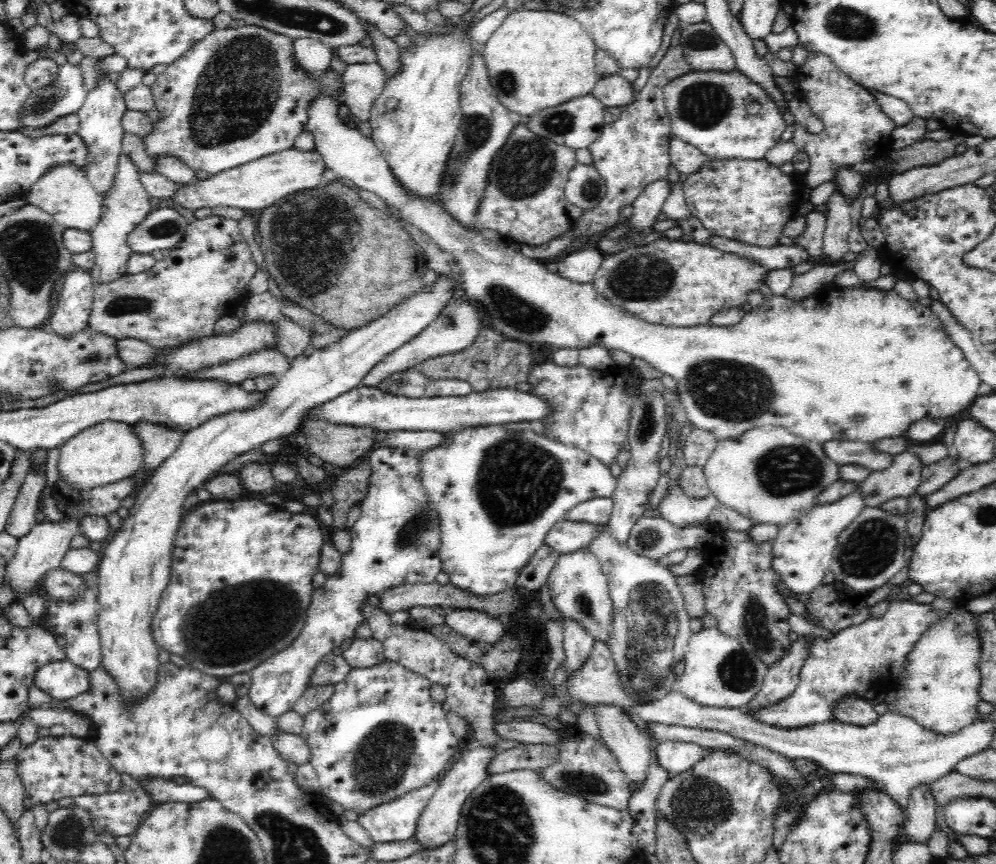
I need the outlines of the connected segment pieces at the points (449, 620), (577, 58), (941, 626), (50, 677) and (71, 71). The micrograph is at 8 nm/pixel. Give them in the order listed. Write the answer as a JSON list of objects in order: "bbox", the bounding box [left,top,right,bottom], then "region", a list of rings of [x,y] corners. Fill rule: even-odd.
[{"bbox":[445,610,508,644],"region":[[[452,610],[448,613],[445,624],[466,638],[488,644],[496,644],[508,633],[498,619],[477,610]]]},{"bbox":[483,10,598,116],"region":[[[523,10],[511,12],[484,44],[483,59],[489,81],[499,101],[510,111],[532,116],[569,100],[590,94],[598,80],[595,70],[593,38],[575,19],[559,12]]]},{"bbox":[888,605,980,736],"region":[[[964,605],[954,612],[948,613],[943,619],[932,623],[920,640],[912,647],[907,656],[905,675],[896,690],[897,702],[888,706],[892,712],[913,718],[920,726],[940,735],[948,736],[957,733],[965,726],[973,723],[976,718],[976,703],[979,701],[978,686],[980,686],[980,641],[976,637],[970,612]]]},{"bbox":[34,658,88,701],"region":[[[67,658],[48,662],[34,672],[34,685],[57,701],[66,700],[88,690],[87,670]]]},{"bbox":[21,63,87,128],"region":[[[70,63],[60,66],[60,76],[49,87],[31,90],[21,108],[21,126],[38,128],[52,120],[77,112],[87,92],[79,67]]]}]

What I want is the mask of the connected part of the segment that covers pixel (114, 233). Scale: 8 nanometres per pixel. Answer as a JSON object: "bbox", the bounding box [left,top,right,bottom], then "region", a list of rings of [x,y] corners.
{"bbox":[91,153,150,286],"region":[[[122,153],[119,156],[118,170],[113,182],[113,187],[102,199],[103,215],[92,229],[91,249],[96,253],[94,267],[91,269],[91,276],[96,284],[106,286],[122,280],[126,276],[126,262],[130,256],[130,247],[126,244],[126,234],[150,212],[150,197],[138,179],[138,168],[128,154]]]}

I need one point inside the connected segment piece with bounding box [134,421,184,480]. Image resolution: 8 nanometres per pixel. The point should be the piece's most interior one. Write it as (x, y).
(158, 442)

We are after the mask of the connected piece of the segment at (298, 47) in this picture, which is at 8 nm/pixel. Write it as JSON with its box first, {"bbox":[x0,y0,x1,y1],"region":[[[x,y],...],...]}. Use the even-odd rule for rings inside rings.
{"bbox":[293,38,332,75],"region":[[[297,38],[293,48],[293,58],[297,60],[298,67],[310,75],[322,75],[330,67],[330,54],[332,47],[326,46],[314,38]]]}

